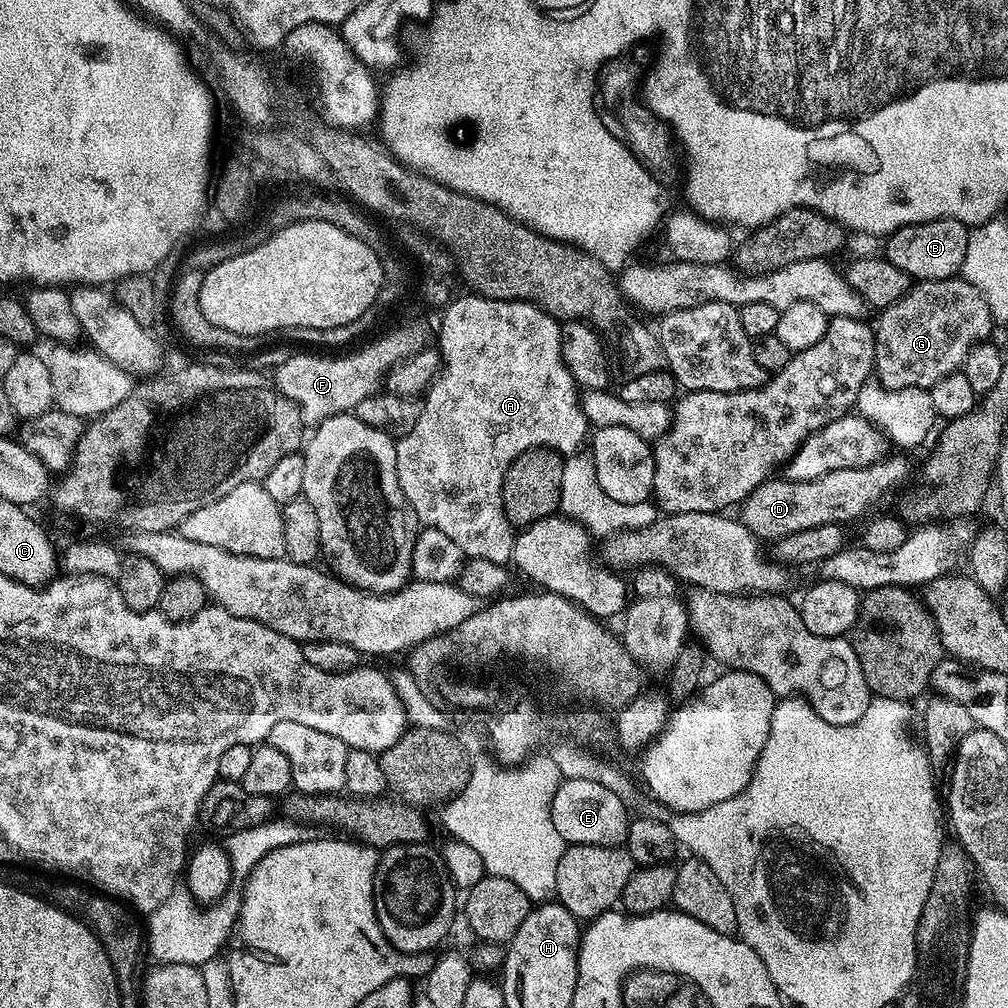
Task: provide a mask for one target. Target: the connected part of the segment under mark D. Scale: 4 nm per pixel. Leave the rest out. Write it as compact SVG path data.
M890 460L865 468L834 470L818 480L769 478L759 484L744 501L742 522L753 536L769 542L778 541L795 531L809 530L810 527L820 527L823 524L847 525L847 520L858 519L871 504L876 504L883 498L884 491L891 484L896 484L903 478L903 466L896 460Z

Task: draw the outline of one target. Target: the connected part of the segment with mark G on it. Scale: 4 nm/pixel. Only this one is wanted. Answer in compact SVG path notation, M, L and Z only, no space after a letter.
M925 280L910 288L897 304L879 313L880 325L875 325L876 366L875 375L888 390L902 388L931 389L941 376L961 367L967 353L971 352L983 332L994 328L989 319L988 306L983 299L971 300L972 285L961 283L964 297L960 304L952 305L952 280Z

